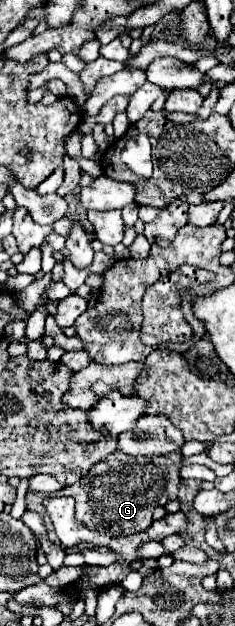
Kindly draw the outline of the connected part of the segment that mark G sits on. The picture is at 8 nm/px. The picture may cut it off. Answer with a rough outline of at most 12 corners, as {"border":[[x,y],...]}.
{"border":[[113,451],[77,483],[77,519],[139,533],[175,499],[181,453]]}

